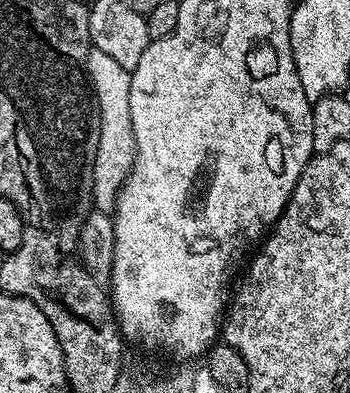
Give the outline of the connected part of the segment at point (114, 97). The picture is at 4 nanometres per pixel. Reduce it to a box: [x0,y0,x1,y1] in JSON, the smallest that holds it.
[86,49,135,212]

